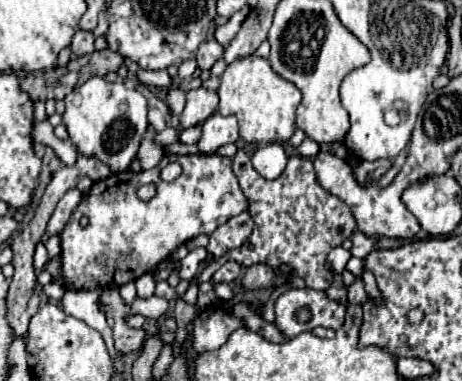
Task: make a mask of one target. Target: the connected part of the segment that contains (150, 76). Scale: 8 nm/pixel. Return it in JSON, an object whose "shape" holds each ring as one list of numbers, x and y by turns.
{"shape":[[138,69,136,73,138,81,148,85,148,87,170,87,172,85,172,79,168,75,168,71,144,71,144,69]]}

